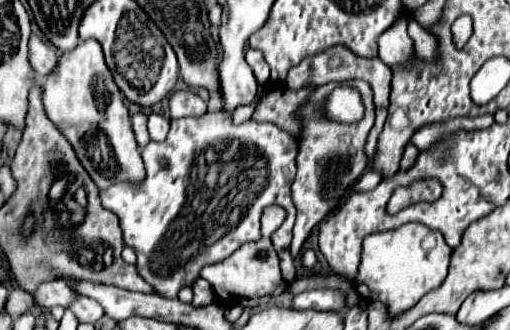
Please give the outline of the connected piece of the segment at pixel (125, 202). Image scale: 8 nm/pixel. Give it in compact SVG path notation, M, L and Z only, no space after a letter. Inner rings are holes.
M205 113L203 117L197 119L195 117L173 119L167 139L163 143L149 141L149 145L143 151L143 163L147 171L145 181L141 185L117 183L101 191L101 203L105 209L113 211L123 223L123 241L125 245L133 247L137 253L139 275L149 285L153 285L153 289L161 297L169 299L177 297L177 291L181 287L191 285L199 277L199 271L205 265L223 261L247 241L261 239L259 231L261 209L273 203L281 205L287 211L287 217L283 225L271 235L271 243L279 255L283 279L291 283L295 279L295 271L293 271L293 257L289 245L291 245L291 229L295 223L295 205L291 201L289 187L295 177L295 157L297 157L295 137L279 129L275 123L245 121L241 125L233 125L227 115L223 117L219 113ZM231 143L235 143L239 149L249 149L249 151L237 151L237 155L233 155ZM199 153L203 153L201 173L199 173ZM161 159L167 159L167 169L161 167ZM229 161L235 161L235 171L229 171Z

